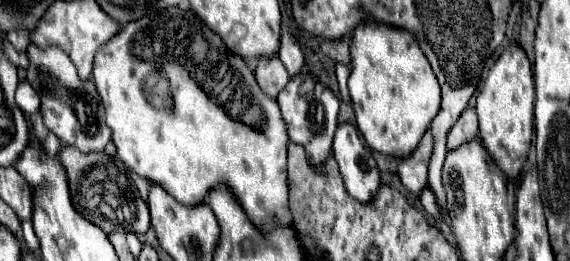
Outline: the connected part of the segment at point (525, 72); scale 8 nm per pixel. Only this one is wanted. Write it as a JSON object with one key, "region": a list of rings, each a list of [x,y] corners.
{"region":[[[509,44],[499,56],[499,60],[493,64],[477,96],[477,114],[479,114],[479,136],[487,152],[511,180],[517,180],[527,160],[533,136],[533,102],[535,102],[535,84],[531,74],[531,62],[519,44]]]}

